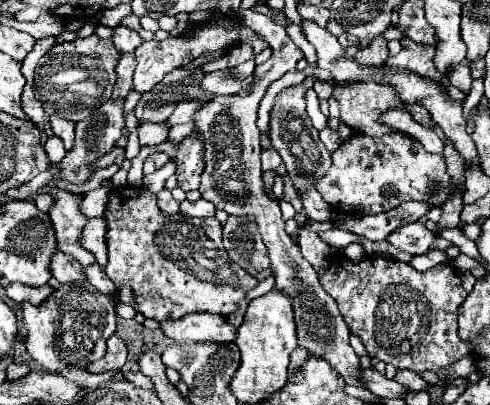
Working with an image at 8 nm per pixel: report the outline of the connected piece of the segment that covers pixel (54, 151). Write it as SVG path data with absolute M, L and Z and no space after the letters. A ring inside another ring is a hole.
M50 135L50 137L46 139L44 149L46 149L46 153L48 153L48 159L50 159L50 165L52 165L52 167L54 167L54 165L60 165L60 161L62 161L64 155L66 155L66 149L64 149L62 139L58 139L58 137L54 137L54 135Z

